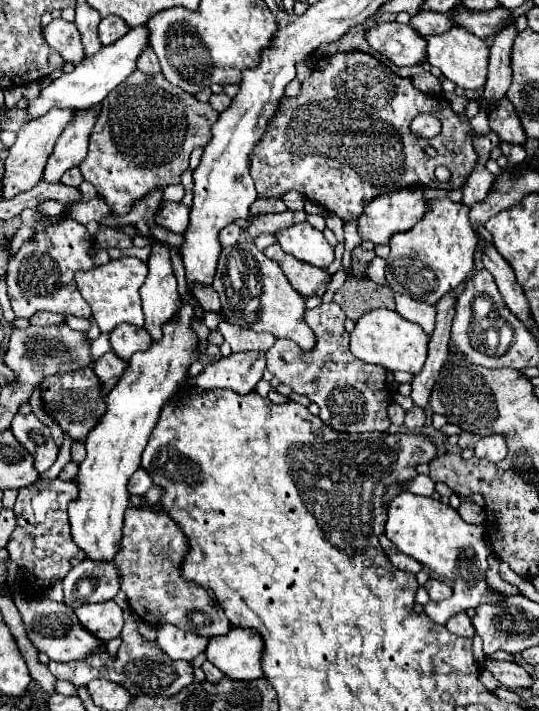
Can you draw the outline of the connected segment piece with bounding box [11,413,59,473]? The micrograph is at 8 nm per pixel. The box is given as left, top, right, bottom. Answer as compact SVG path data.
M17 413L11 421L11 431L15 439L33 455L35 469L39 473L45 473L53 461L57 459L57 445L49 433L49 429L33 415L21 415Z

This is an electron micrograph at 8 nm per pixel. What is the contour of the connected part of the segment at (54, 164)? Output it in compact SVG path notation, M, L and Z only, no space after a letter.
M93 107L79 111L75 115L73 123L61 133L61 137L55 143L53 153L47 159L47 167L43 171L43 181L59 183L67 169L77 167L85 159L89 133L91 133L91 127L95 121L97 121L97 111Z

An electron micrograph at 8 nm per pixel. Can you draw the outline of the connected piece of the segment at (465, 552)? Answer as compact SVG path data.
M401 493L389 505L385 535L397 545L399 551L411 555L437 575L449 579L449 583L453 585L453 597L449 597L447 601L430 601L424 606L424 613L431 617L433 623L445 625L447 619L455 617L455 613L467 611L469 607L477 607L493 599L485 581L489 569L487 557L491 553L485 527L465 523L451 505L415 493Z

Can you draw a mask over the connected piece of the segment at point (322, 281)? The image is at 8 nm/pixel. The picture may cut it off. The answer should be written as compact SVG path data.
M279 243L267 247L263 251L269 259L273 259L275 263L279 263L279 267L283 269L285 277L289 279L289 283L293 285L293 289L297 293L301 293L303 297L313 297L313 295L323 295L327 291L327 285L331 281L331 275L325 269L319 267L311 267L307 263L299 263L299 259L287 255Z

